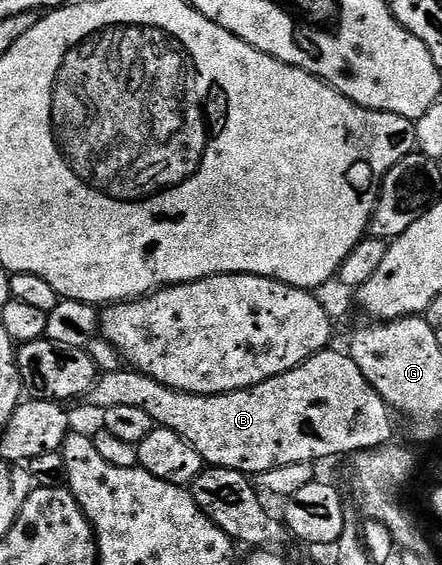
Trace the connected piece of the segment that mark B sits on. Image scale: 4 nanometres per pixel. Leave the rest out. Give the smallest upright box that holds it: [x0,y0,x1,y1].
[87,348,394,476]

